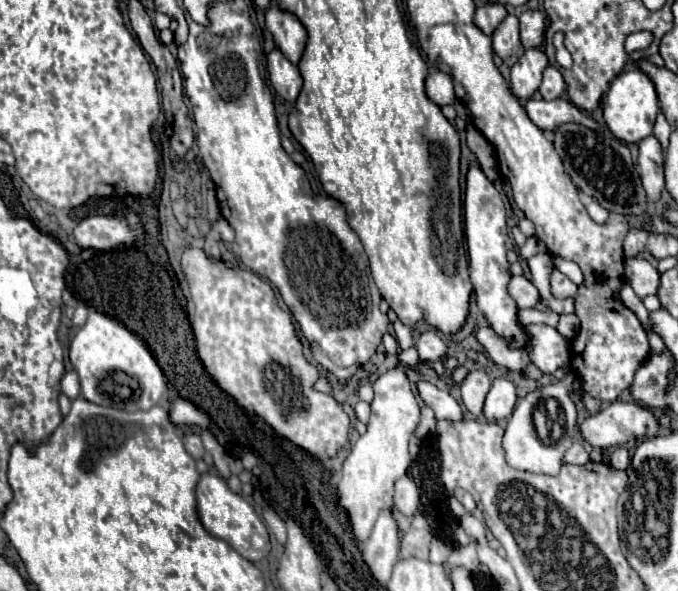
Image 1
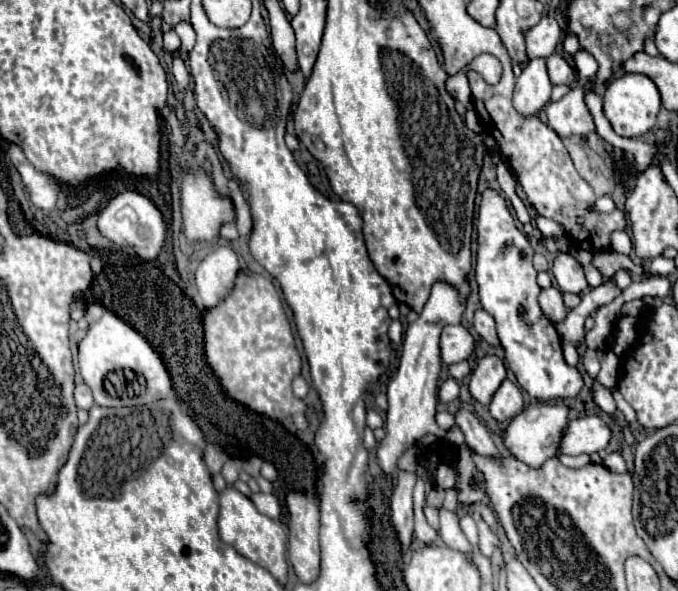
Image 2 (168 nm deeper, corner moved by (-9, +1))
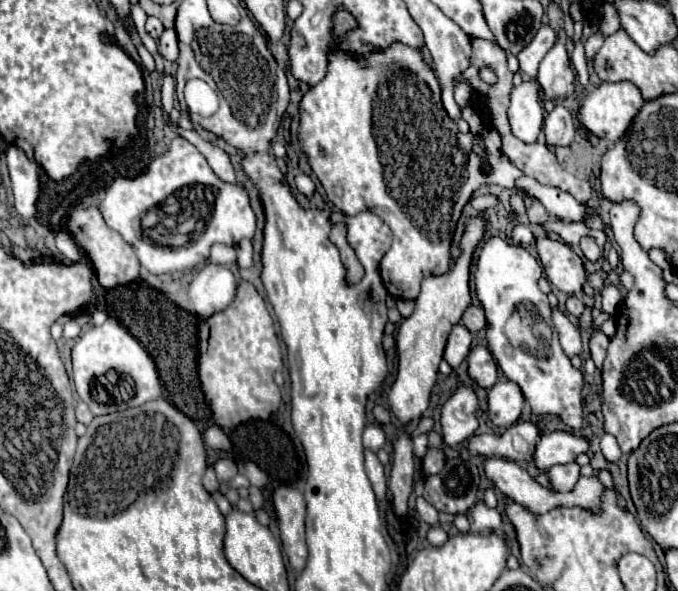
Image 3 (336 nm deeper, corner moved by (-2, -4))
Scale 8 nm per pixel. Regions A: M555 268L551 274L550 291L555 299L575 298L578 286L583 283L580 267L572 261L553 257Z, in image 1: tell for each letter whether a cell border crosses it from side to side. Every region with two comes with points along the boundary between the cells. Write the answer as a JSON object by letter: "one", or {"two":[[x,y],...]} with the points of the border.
{"A":{"two":[[554,268],[565,274],[577,287]]}}

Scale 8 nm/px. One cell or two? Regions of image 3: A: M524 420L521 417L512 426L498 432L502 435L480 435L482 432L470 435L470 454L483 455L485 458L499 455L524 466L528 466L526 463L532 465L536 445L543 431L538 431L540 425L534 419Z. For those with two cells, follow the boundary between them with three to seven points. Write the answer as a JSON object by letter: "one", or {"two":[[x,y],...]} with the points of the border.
{"A":"one"}

